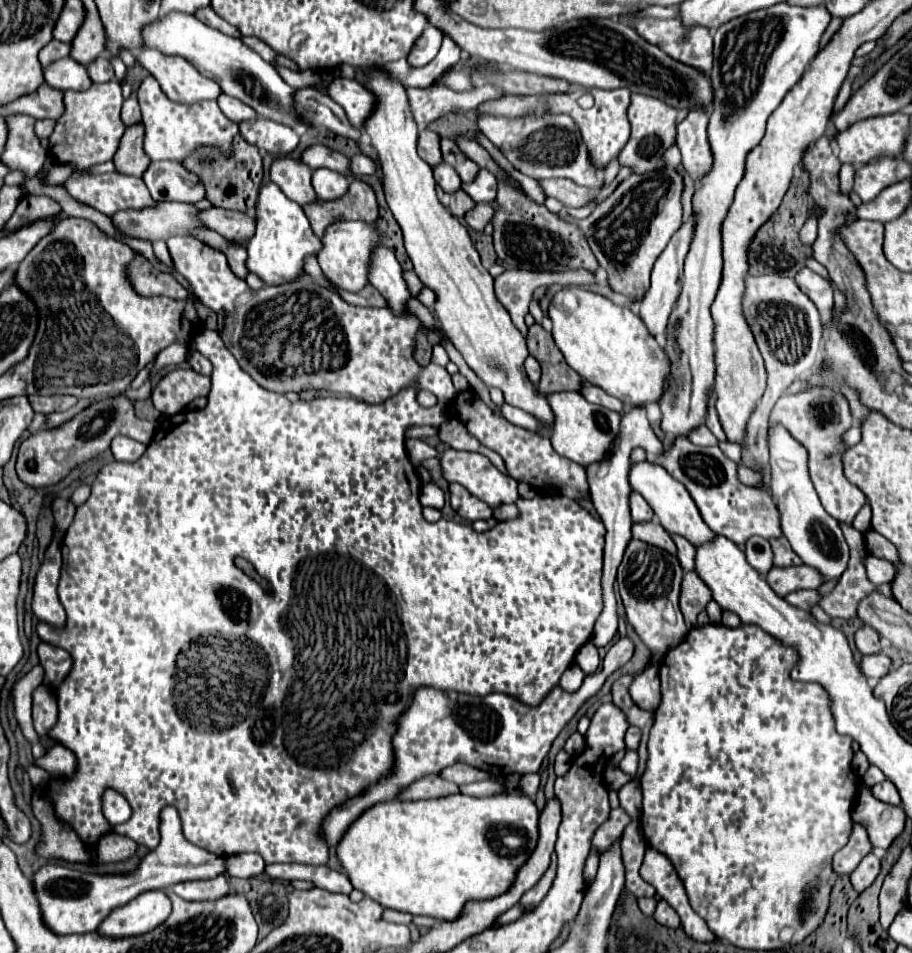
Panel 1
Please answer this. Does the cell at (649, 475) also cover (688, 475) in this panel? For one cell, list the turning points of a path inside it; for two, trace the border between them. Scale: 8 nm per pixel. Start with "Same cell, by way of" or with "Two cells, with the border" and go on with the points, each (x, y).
Two cells, with the border (648, 460), (652, 464), (662, 466), (680, 484), (686, 487), (690, 496), (694, 499), (703, 521), (717, 535)

